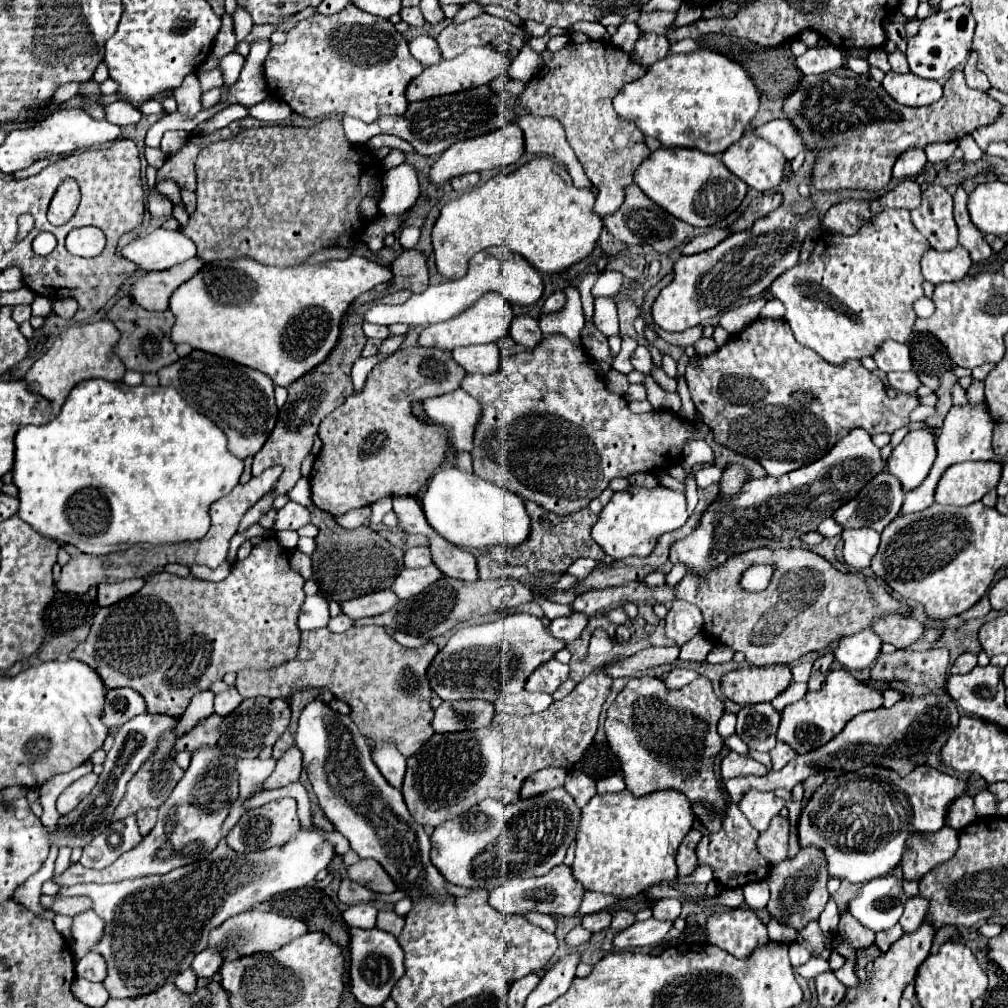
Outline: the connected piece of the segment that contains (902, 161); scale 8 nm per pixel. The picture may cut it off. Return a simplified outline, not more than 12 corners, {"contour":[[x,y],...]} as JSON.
{"contour":[[908,150],[896,160],[892,177],[914,179],[926,166],[924,150]]}

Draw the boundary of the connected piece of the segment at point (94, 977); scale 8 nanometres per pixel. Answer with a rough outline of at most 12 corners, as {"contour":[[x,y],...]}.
{"contour":[[88,952],[76,962],[76,976],[104,982],[106,960]]}

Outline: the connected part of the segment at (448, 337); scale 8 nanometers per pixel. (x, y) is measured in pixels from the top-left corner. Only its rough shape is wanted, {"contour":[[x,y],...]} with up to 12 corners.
{"contour":[[498,292],[448,322],[428,326],[420,346],[454,350],[508,336],[512,306]]}

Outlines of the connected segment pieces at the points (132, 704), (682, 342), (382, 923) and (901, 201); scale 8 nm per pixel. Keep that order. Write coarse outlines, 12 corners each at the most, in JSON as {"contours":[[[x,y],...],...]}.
{"contours":[[[132,688],[108,690],[104,724],[122,726],[146,710]],[[702,326],[680,334],[658,332],[676,346],[690,346],[702,338]],[[378,912],[376,928],[400,936],[404,918],[396,912]],[[904,180],[896,188],[896,206],[914,210],[920,186]]]}

